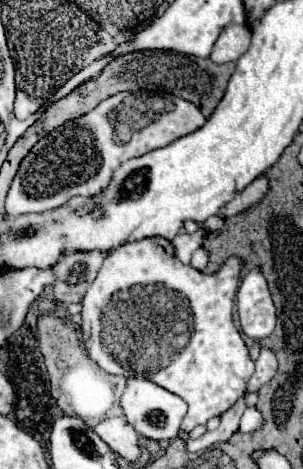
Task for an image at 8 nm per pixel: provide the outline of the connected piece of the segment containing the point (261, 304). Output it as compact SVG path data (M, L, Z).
M260 267L248 271L238 289L238 315L244 335L250 339L264 339L276 327L276 307Z

